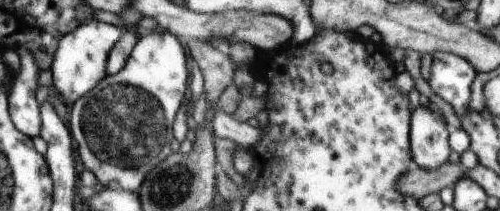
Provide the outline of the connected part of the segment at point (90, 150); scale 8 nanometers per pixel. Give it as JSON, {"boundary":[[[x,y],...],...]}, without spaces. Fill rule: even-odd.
{"boundary":[[[168,31],[142,33],[126,67],[116,75],[107,75],[88,97],[82,97],[71,109],[69,129],[77,142],[79,157],[104,189],[138,191],[147,175],[173,153],[170,149],[170,143],[174,141],[172,125],[182,103],[186,103],[184,97],[188,91],[190,73],[186,65],[184,42],[175,34]]]}

